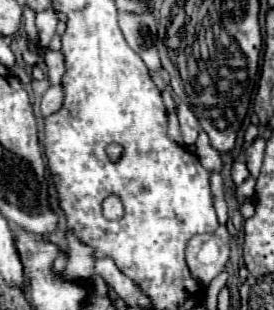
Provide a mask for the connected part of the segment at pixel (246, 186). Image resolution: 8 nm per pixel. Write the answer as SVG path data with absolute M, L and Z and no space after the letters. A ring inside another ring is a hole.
M249 176L239 188L237 188L237 202L243 204L245 200L249 200L253 196L253 188L255 188L255 178Z

